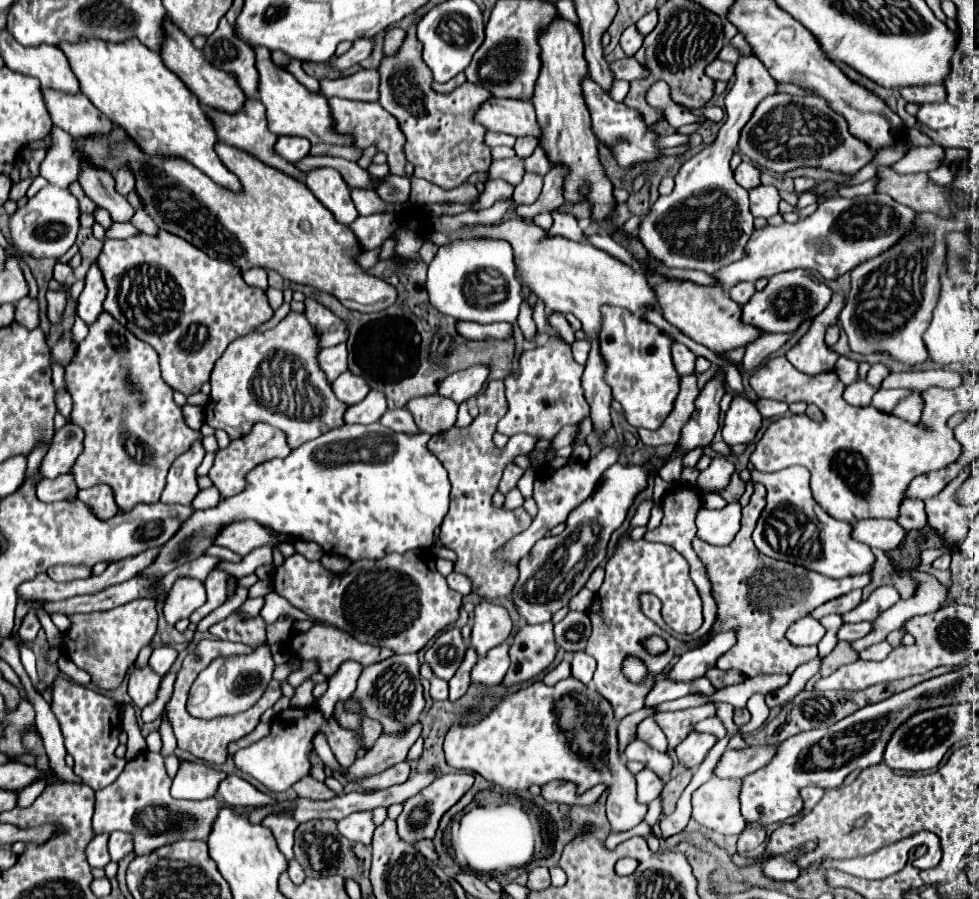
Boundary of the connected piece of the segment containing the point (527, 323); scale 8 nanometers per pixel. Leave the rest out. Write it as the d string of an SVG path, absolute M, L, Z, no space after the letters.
M523 302L520 306L519 315L517 317L517 325L522 330L526 341L531 341L536 334L536 326L532 319L533 308Z

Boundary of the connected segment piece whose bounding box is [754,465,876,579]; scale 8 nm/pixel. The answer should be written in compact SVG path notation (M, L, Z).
M788 467L770 475L760 473L758 481L766 487L766 507L754 529L756 547L774 559L782 559L804 569L828 575L834 579L870 573L874 567L874 553L868 545L854 541L850 537L852 527L844 521L830 517L818 503L812 499L808 485L808 471L804 467Z

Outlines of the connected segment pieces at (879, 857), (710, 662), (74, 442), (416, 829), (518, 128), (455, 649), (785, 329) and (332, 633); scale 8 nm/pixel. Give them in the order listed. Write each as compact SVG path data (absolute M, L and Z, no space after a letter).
M916 833L908 839L902 839L902 841L896 841L872 855L866 855L866 857L858 857L858 859L847 860L835 860L828 859L822 863L822 868L825 870L828 868L838 868L842 871L848 871L848 873L856 873L856 875L862 875L862 877L868 877L868 879L882 879L882 877L888 877L892 873L898 873L900 869L904 869L906 865L912 865L916 869L932 869L940 863L942 859L942 849L940 849L940 839L934 835L934 833Z
M732 631L714 635L702 647L696 647L692 651L680 655L678 663L670 671L666 671L666 679L678 681L678 683L680 681L682 683L688 683L692 679L698 679L700 675L704 675L708 671L708 667L714 667L716 665L716 659L724 651L728 651L734 643L736 643L736 637L734 637Z
M66 421L66 425L56 431L52 447L42 459L40 473L48 479L58 477L60 473L68 473L78 455L82 453L82 449L84 449L84 431L80 431L80 425Z
M456 773L456 775L440 775L434 783L430 783L428 787L424 787L418 795L414 795L412 799L408 799L404 803L404 809L398 817L398 835L408 841L410 845L414 845L418 839L434 837L434 831L438 827L438 821L442 817L444 811L448 811L474 783L474 775L472 773Z
M492 97L476 109L474 119L476 123L484 125L488 131L508 133L514 137L522 137L522 135L540 137L534 107L530 101Z
M450 627L444 629L426 649L426 663L430 665L436 677L448 681L460 667L464 651L466 651L466 643L462 641L460 629Z
M786 271L772 275L772 279L768 279L768 285L752 295L748 305L742 307L742 319L752 327L760 327L762 333L790 333L798 329L804 319L816 317L830 303L830 297L832 291L822 281L814 279L810 271Z
M314 625L306 633L292 633L290 639L284 645L286 645L286 649L288 649L288 653L292 657L300 657L300 661L316 661L316 663L320 663L320 673L324 673L326 677L334 675L342 661L354 659L354 661L358 661L358 663L362 663L366 667L370 663L382 661L382 659L392 655L392 651L388 651L384 647L372 647L372 645L360 643L352 635L340 631L340 629L332 627L332 625Z

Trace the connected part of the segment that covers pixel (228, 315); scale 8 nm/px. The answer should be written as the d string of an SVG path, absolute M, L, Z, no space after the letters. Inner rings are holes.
M158 229L158 235L138 231L124 241L106 239L98 265L108 287L104 311L108 311L128 331L158 351L164 381L184 395L200 391L200 385L210 379L214 363L224 353L228 343L232 343L236 337L252 333L256 325L268 321L274 313L266 301L266 293L246 285L238 267L208 257L192 243L186 243L186 239L178 239L164 229Z

